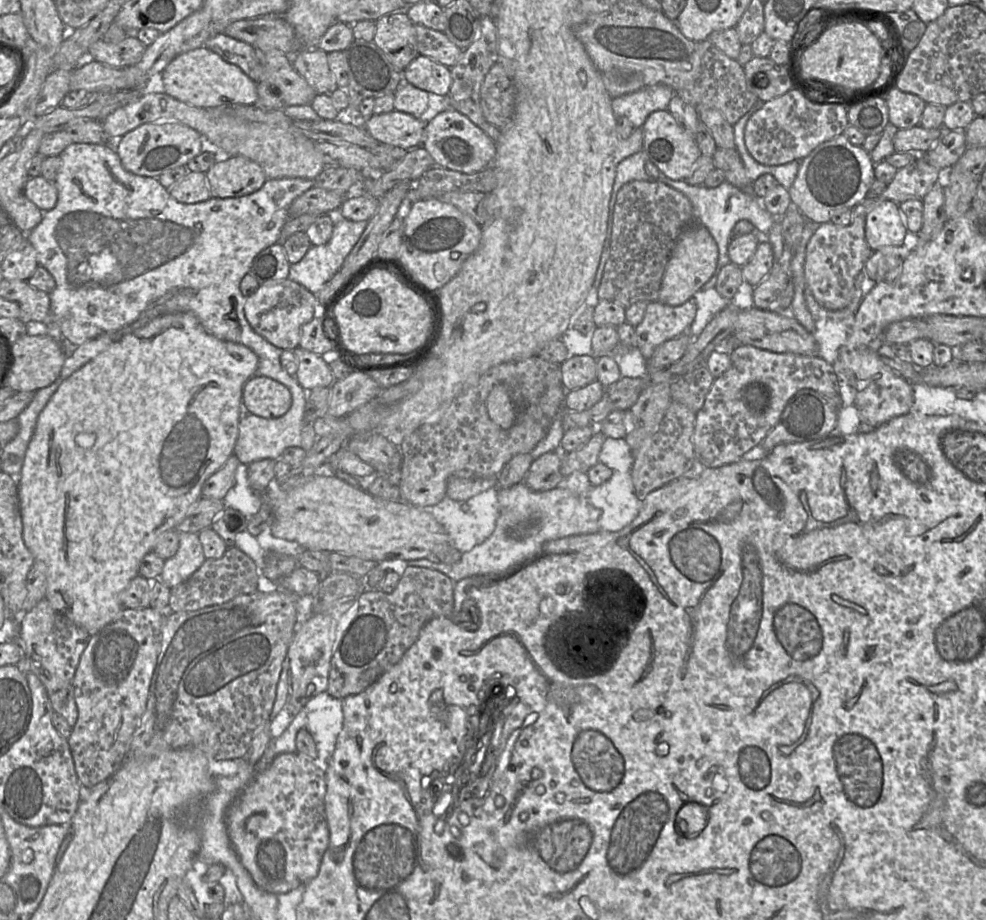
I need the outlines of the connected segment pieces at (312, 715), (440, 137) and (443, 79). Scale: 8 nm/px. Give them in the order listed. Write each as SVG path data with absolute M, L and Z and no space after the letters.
M325 691L310 699L302 709L307 714L306 728L316 745L317 757L314 762L323 772L329 765L343 727L342 703L343 699Z
M455 109L438 114L426 124L423 147L432 156L435 165L463 174L482 171L492 163L496 155L496 142Z
M419 54L403 71L403 81L428 93L447 95L452 85L451 69Z

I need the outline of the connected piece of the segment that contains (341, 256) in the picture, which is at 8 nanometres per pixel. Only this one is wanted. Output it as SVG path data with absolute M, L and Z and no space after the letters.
M334 214L334 227L331 239L323 245L311 245L304 257L295 264L290 264L288 279L304 286L311 293L318 293L323 285L329 281L341 268L345 258L349 255L360 239L367 226L367 221L351 221Z

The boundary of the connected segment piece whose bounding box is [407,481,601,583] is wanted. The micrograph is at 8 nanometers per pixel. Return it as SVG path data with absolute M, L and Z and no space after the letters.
M523 481L498 489L498 503L499 516L493 533L483 543L462 553L457 563L444 564L422 558L407 561L409 566L437 570L455 583L475 575L504 576L532 560L549 541L599 531L601 510L594 507L585 496L577 495L565 487L534 491Z

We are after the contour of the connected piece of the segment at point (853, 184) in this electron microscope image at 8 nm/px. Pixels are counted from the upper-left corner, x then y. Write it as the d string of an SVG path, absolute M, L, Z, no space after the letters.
M843 134L820 144L801 162L797 177L789 188L792 207L816 225L830 222L837 212L853 210L868 197L875 180L875 163L870 153L862 146L850 143Z

